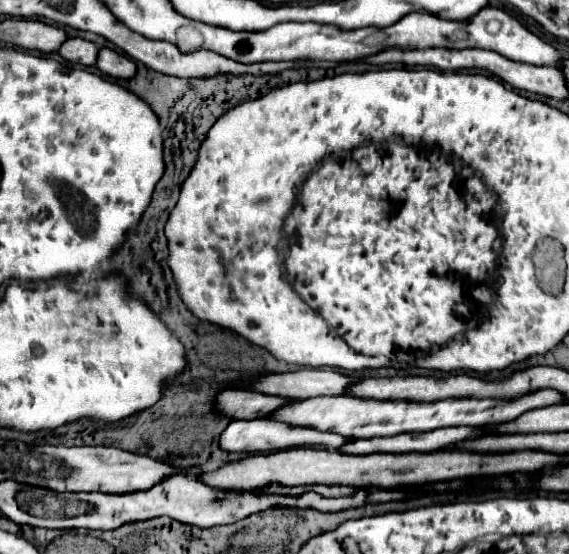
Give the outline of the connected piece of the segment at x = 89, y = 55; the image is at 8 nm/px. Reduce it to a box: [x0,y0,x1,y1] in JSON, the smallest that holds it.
[58,38,98,66]

